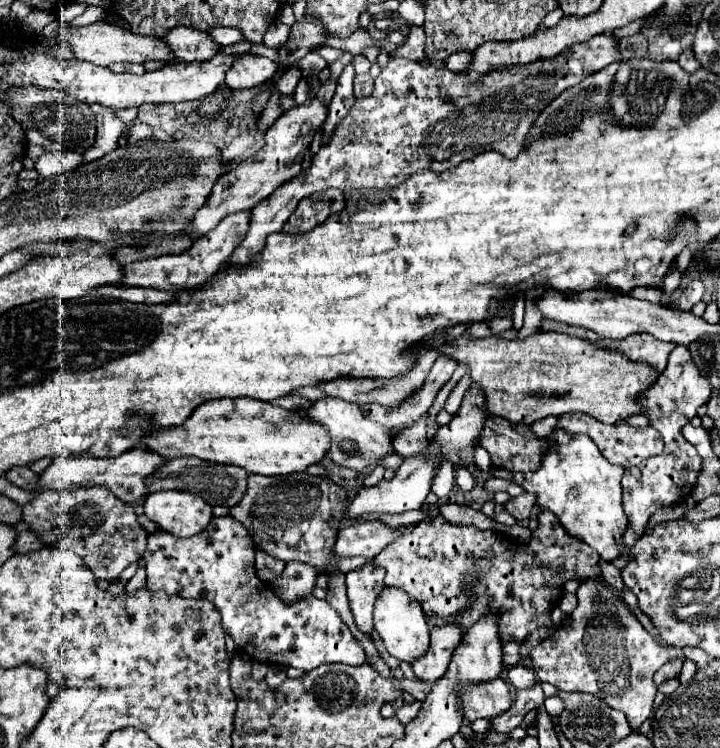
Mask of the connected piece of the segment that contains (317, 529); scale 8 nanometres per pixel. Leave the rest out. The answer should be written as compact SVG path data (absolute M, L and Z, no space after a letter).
M290 474L290 476L248 476L248 490L246 496L232 506L230 516L234 516L238 522L242 522L248 532L254 536L256 546L266 550L268 554L284 560L284 562L308 562L316 566L324 576L330 578L326 588L326 602L338 612L342 622L350 628L354 638L360 642L360 646L366 652L366 662L388 682L392 682L396 688L400 688L400 680L394 678L392 668L382 660L378 654L372 638L362 632L354 624L354 616L350 612L350 604L346 598L346 584L344 574L340 572L334 556L334 542L336 542L336 528L330 522L330 518L338 520L342 516L342 510L346 506L346 488L334 484L328 476L312 476L312 474Z

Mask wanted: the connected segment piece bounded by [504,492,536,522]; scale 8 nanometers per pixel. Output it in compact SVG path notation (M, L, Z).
M524 492L524 494L520 494L518 498L508 500L508 502L504 504L504 510L510 512L510 514L520 522L520 520L528 520L528 516L530 516L530 508L532 508L534 504L536 504L534 496L530 496L528 492Z

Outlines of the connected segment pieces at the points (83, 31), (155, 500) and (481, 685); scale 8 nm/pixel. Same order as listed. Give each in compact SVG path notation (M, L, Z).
M58 20L58 22L60 22L58 40L64 40L78 60L86 60L96 66L110 66L114 62L140 62L142 64L148 60L164 60L164 62L174 60L174 56L170 56L170 50L166 48L166 44L162 44L160 38L138 36L120 26L108 24L104 20L88 24L88 26L72 26L66 20Z
M160 490L144 498L144 514L172 536L188 538L212 520L212 506L200 496L178 490Z
M502 678L478 682L478 684L464 682L460 686L464 688L460 694L462 710L464 710L464 718L468 720L494 718L512 706L510 688Z

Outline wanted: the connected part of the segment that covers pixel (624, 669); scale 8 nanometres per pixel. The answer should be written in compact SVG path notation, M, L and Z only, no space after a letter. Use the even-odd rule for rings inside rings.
M582 582L576 596L578 606L572 612L574 624L566 630L556 630L532 650L534 672L538 680L546 680L560 690L590 692L606 700L614 710L628 716L634 732L640 732L642 722L652 714L652 700L656 696L652 676L670 660L670 654L642 628L630 608L600 582Z

